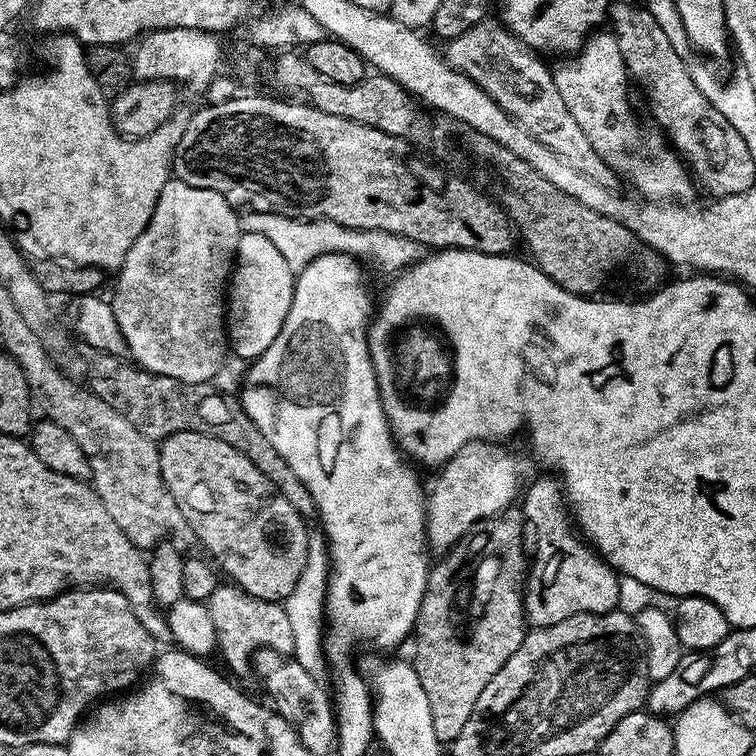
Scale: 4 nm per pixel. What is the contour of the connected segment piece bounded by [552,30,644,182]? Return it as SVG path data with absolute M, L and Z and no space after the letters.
M596 30L585 40L583 48L571 58L564 58L560 65L552 68L554 86L558 86L558 94L562 94L562 102L566 102L566 110L574 117L574 122L582 126L582 134L590 138L590 146L598 150L598 154L614 171L625 181L630 182L632 177L640 176L640 168L644 168L644 160L636 156L641 148L640 128L632 117L632 108L628 105L628 84L630 77L628 67L624 65L622 50L618 50L618 42L611 31Z

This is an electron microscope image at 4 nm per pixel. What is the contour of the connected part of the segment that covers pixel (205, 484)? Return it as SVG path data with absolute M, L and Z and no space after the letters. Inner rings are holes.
M206 432L170 434L162 441L164 480L193 528L199 547L218 565L219 571L246 594L263 600L282 602L298 583L298 574L306 566L306 520L281 496L258 467L229 442Z

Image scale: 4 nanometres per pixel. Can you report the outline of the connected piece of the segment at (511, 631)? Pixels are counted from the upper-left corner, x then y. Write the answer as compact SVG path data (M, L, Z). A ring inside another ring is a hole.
M516 506L507 508L490 518L479 520L449 552L443 553L437 559L440 560L437 564L435 561L431 565L428 573L428 591L422 598L422 606L418 610L418 618L416 619L414 629L414 641L416 640L416 645L412 648L410 663L413 670L418 674L418 682L422 682L422 690L426 690L426 699L430 702L430 715L434 721L434 734L438 734L441 745L451 745L452 741L458 738L458 734L462 734L466 722L470 722L470 714L476 712L478 698L482 695L482 690L486 690L487 684L490 683L490 678L494 678L494 674L498 674L498 670L502 670L502 666L506 666L510 654L514 654L514 650L518 650L524 644L526 635L523 598L524 581L528 579L528 565L530 563L529 553L524 553L524 532L526 536L526 521L523 511Z

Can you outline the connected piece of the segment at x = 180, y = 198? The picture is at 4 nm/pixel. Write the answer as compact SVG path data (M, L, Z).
M175 178L168 179L166 186L162 186L162 194L154 206L154 214L150 218L146 230L142 230L142 234L138 234L134 246L130 246L122 266L115 273L116 289L113 290L112 296L110 295L112 313L116 319L116 328L120 331L120 338L124 342L127 355L139 367L152 373L153 376L165 375L166 378L180 379L184 383L206 383L213 379L212 375L219 370L220 363L224 360L224 348L226 352L229 347L226 331L226 289L230 284L230 277L236 258L236 247L241 235L240 216L237 209L228 204L226 198L222 198L222 194L218 194L214 190L190 186L186 182Z

